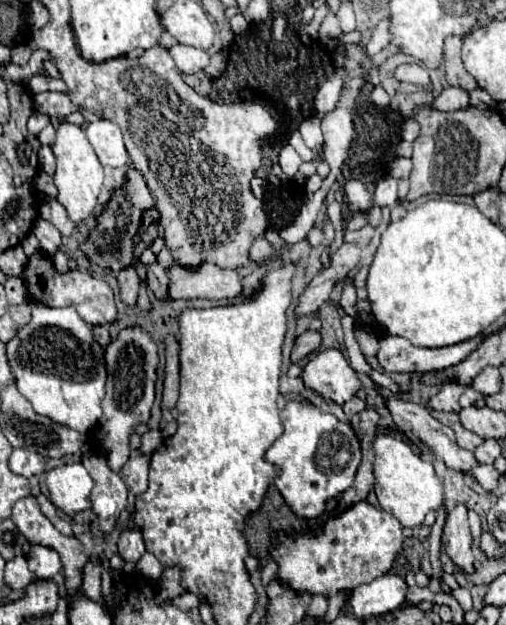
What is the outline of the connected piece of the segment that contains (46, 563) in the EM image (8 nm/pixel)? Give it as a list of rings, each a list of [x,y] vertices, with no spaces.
[[[33,545],[29,555],[27,555],[27,563],[29,569],[33,571],[35,579],[51,579],[55,573],[61,571],[61,559],[59,555],[49,549],[49,547],[41,547],[41,545]]]

